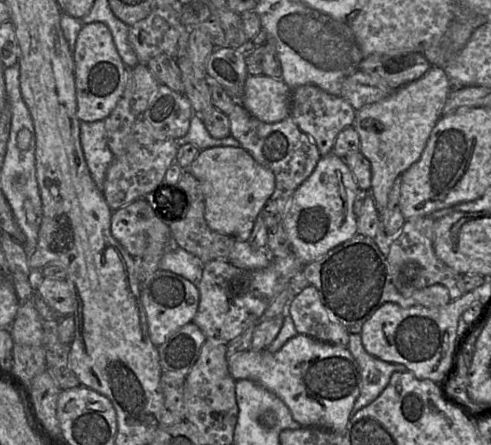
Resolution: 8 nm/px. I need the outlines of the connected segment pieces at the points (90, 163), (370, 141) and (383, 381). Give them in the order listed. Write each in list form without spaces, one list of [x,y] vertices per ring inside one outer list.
[[[103,120],[81,122],[80,142],[90,175],[102,189],[106,171],[114,159],[106,141]]]
[[[431,67],[421,78],[394,91],[383,100],[358,110],[352,127],[360,139],[360,153],[371,164],[371,188],[380,218],[395,179],[419,160],[428,138],[452,91],[452,82],[444,70]]]
[[[350,333],[347,348],[356,359],[362,376],[362,387],[353,408],[354,414],[383,392],[394,372],[405,372],[407,369],[404,365],[386,362],[369,354],[362,344],[360,334]]]

